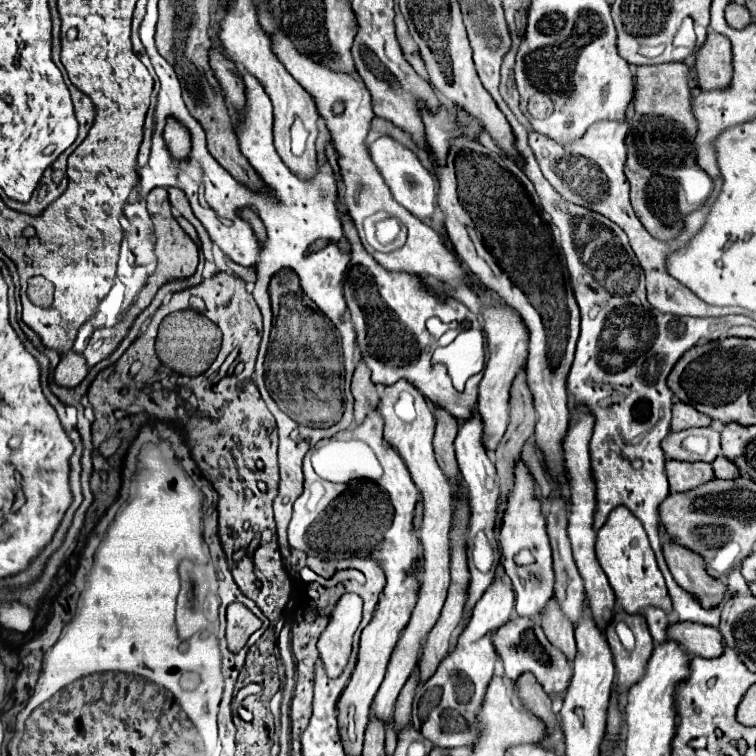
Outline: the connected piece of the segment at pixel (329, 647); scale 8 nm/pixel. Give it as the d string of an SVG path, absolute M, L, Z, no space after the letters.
M344 594L334 612L328 628L318 640L320 660L324 662L326 674L338 678L348 664L352 652L352 636L362 620L362 600L356 594Z

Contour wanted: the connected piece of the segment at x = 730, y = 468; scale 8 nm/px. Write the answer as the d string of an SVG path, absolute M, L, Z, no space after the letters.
M718 456L716 462L712 462L712 470L714 470L714 476L716 478L726 478L726 480L732 480L732 478L738 478L738 468L730 462L730 460L724 460L724 456Z

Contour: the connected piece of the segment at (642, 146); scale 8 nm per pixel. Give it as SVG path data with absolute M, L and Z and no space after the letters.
M658 64L658 66L636 66L634 68L634 96L632 96L632 108L634 116L630 120L630 130L626 136L626 148L628 148L628 160L626 160L626 178L630 182L630 202L632 208L642 222L642 226L658 240L672 240L682 230L682 218L684 214L696 210L696 206L690 206L686 202L686 196L680 188L680 182L676 180L676 170L680 166L696 166L696 148L694 148L694 136L696 136L696 120L690 112L690 66L686 64Z

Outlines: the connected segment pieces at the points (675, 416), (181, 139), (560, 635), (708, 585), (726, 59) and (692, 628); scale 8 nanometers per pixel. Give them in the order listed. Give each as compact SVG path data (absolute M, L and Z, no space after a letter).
M674 404L672 408L672 430L686 430L686 428L694 428L694 424L712 424L712 420L708 416L702 416L700 412L696 412L696 408L692 408L690 404Z
M168 120L166 130L164 130L164 140L166 140L172 156L176 156L178 160L184 160L188 156L190 136L182 124L176 124L176 120Z
M552 598L544 610L540 612L540 626L546 634L546 638L568 656L572 662L576 656L576 644L574 644L574 624L568 620L568 616L560 610L556 598Z
M666 540L664 558L680 588L698 598L702 608L710 610L722 602L722 598L726 596L726 584L704 572L700 556L688 552L688 548L680 548L670 540Z
M708 32L706 42L694 52L696 86L700 90L726 88L732 80L732 50L730 40L722 34Z
M676 622L672 628L668 628L668 636L672 640L680 640L680 646L684 646L690 656L718 658L724 652L722 634L716 628L704 624Z

